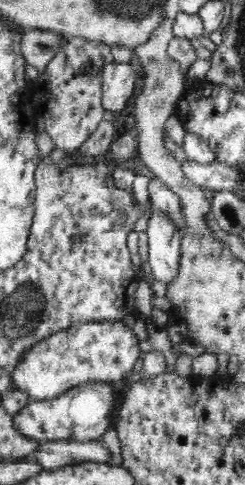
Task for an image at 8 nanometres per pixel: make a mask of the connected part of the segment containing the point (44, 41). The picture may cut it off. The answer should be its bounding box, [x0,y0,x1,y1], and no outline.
[20,27,67,73]

